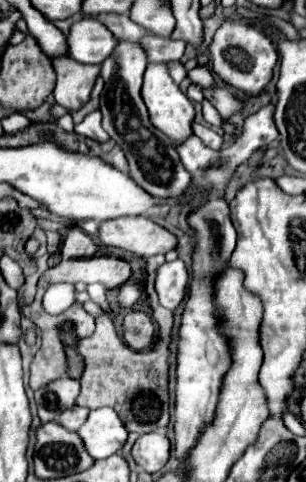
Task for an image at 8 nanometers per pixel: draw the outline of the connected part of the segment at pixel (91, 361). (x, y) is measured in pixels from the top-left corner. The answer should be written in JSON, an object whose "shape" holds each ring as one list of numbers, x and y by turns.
{"shape":[[151,256,147,260,147,296,149,296,149,306,153,310,153,320,157,322,161,336,159,340,151,346,151,352,135,352,129,346,121,342,117,336,115,328,111,328,111,318,107,312,103,312,97,318,97,328,91,338,79,340,79,354,85,360,85,370,79,378,81,382,81,394,77,398,77,406,85,408,101,408,101,406,111,406,117,410,121,420,125,422,125,428,135,434,145,434,153,432,159,428,165,428,169,424,169,396,167,396,167,372,169,372,169,332,173,326,171,312,163,310,161,304,157,302,157,294,153,288,153,276,155,268,163,264,163,256]]}

